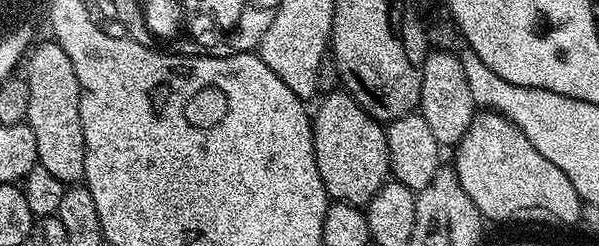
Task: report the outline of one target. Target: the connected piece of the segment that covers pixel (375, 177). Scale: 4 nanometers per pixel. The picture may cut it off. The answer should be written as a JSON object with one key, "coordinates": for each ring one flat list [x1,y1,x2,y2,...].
{"coordinates":[[343,89,325,93,319,102,320,107,314,110,311,119,314,156,322,184,329,199,351,206,367,207,368,201,390,178,385,127,370,117]]}

